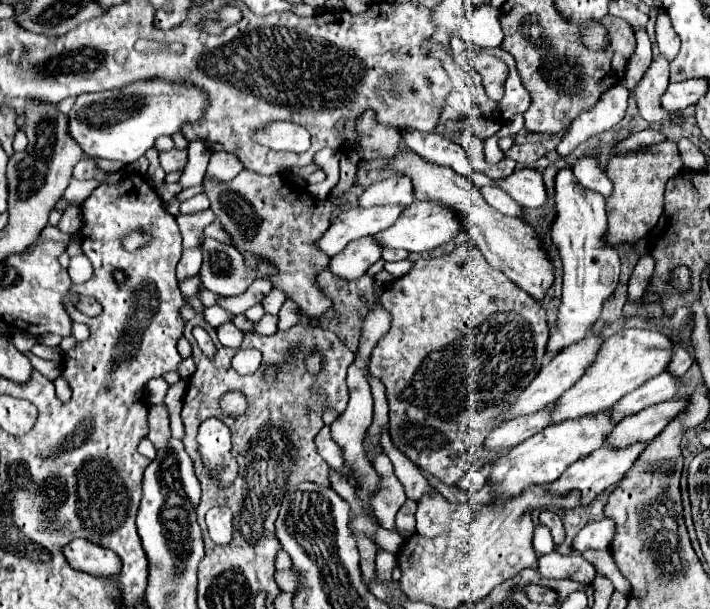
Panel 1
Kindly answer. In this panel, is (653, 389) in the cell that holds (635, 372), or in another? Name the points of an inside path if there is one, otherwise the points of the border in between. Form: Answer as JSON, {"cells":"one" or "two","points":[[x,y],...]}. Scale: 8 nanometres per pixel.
{"cells":"two","points":[[611,409],[626,394],[633,392],[636,388],[643,386],[648,380],[655,378],[658,374],[664,373],[668,369]]}

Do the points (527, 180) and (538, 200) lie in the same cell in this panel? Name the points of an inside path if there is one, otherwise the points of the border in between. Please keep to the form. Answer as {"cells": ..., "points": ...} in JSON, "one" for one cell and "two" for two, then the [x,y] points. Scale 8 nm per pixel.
{"cells":"one","points":[[534,190]]}

